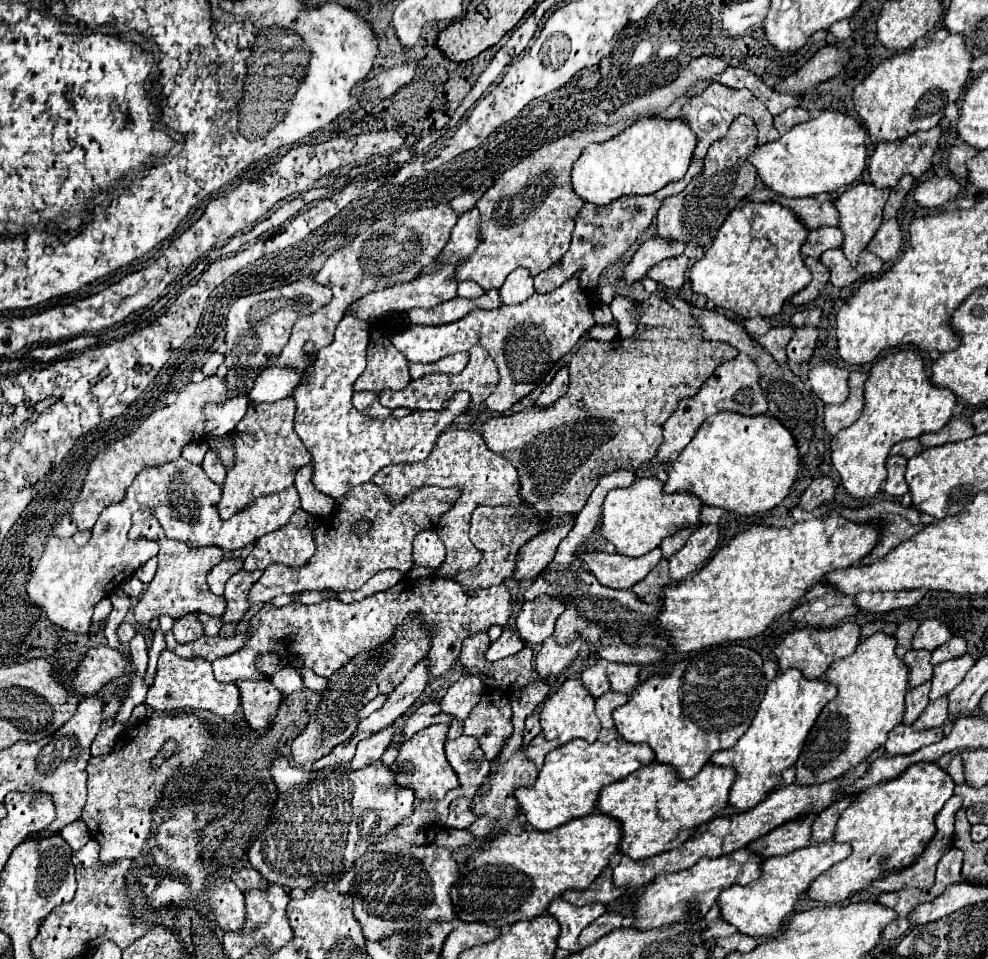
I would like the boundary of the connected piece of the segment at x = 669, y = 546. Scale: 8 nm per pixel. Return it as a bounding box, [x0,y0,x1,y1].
[660,527,694,559]

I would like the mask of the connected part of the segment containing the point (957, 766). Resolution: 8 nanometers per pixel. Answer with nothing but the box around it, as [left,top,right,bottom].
[946,755,964,785]

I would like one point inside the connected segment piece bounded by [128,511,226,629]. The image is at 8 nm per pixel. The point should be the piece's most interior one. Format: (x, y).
(179, 587)

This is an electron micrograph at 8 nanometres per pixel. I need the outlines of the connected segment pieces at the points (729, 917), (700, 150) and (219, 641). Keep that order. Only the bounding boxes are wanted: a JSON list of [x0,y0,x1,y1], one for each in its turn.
[[716,841,852,937],[684,83,780,159],[166,633,246,661]]

